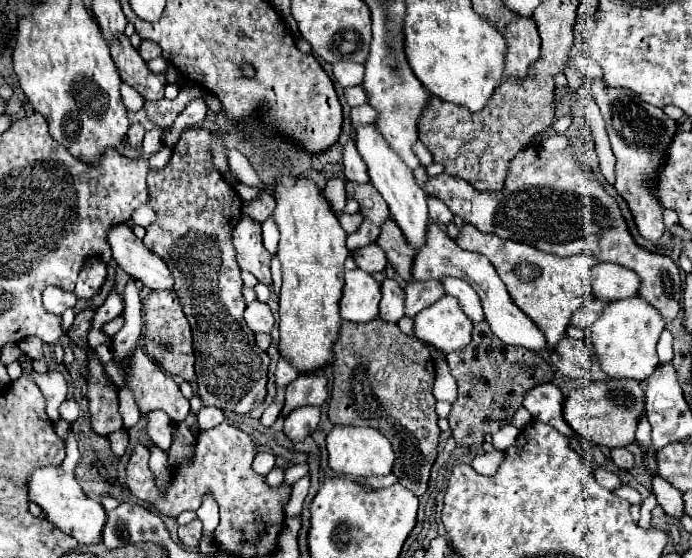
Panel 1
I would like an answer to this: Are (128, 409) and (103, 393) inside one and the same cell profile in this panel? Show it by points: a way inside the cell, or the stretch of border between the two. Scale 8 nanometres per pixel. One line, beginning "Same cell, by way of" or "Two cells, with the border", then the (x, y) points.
Two cells, with the border (117, 388), (119, 401), (118, 411), (119, 414), (122, 416), (123, 428)

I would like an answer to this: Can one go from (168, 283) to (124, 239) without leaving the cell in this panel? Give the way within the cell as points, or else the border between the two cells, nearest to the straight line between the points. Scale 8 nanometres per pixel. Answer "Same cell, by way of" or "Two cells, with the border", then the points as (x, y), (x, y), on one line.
Same cell, by way of (138, 267)

